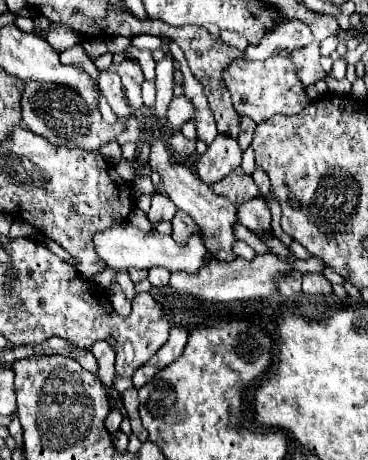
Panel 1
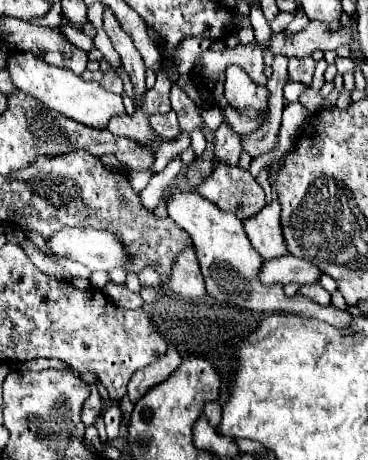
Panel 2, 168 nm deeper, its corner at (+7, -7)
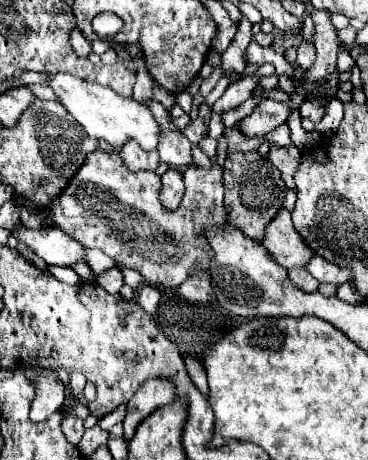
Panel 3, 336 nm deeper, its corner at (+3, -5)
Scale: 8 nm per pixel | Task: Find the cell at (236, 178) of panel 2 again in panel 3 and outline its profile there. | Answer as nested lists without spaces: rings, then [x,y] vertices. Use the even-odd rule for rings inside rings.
[[[256,151],[230,153],[224,163],[224,189],[224,209],[228,213],[228,221],[242,229],[246,237],[262,241],[266,225],[280,213],[284,203],[286,185],[280,179],[280,171]]]

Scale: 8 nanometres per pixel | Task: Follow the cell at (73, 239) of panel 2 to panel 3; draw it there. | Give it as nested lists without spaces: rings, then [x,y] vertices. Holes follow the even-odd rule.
[[[58,227],[42,229],[12,229],[20,243],[26,243],[36,255],[40,255],[48,265],[72,267],[84,261],[84,245],[76,241],[70,233]]]

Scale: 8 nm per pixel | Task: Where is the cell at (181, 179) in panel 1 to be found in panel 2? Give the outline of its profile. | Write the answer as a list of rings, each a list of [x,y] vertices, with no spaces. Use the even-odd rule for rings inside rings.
[[[172,191],[172,197],[168,201],[168,215],[184,229],[190,233],[194,241],[194,249],[200,261],[200,269],[206,281],[206,291],[218,301],[236,305],[240,309],[248,311],[260,311],[260,313],[274,313],[274,311],[284,311],[284,313],[294,313],[302,317],[312,317],[326,321],[338,329],[346,329],[352,323],[352,315],[348,311],[336,309],[334,305],[318,305],[308,297],[300,299],[290,299],[284,295],[282,285],[264,285],[258,279],[258,273],[264,265],[264,257],[252,247],[250,239],[246,237],[244,225],[236,219],[236,215],[220,211],[218,207],[212,207],[208,199],[200,197],[196,191]]]

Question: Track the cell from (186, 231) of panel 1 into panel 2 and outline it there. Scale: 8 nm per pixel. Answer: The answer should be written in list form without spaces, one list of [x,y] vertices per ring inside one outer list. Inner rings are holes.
[[[186,247],[172,267],[168,287],[184,299],[200,299],[206,295],[204,279],[198,267],[198,259],[192,247]]]

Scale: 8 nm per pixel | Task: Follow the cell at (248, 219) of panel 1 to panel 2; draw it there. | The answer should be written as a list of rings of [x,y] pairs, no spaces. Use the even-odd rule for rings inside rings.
[[[274,197],[274,201],[266,205],[264,211],[260,211],[260,215],[254,215],[252,219],[248,219],[248,223],[244,223],[250,243],[264,259],[288,255],[282,227],[280,227],[280,211],[282,207]]]

